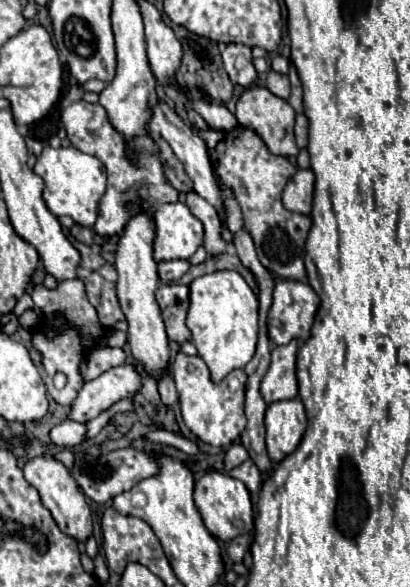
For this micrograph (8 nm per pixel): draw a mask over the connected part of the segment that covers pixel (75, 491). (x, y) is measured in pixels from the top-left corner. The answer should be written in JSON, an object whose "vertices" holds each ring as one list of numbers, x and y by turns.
{"vertices":[[36,456,32,460,28,460,24,464,24,478,40,492,42,504,50,510,52,518,56,520,56,524,60,526,60,530,64,530,64,534,86,542,88,536,92,536,92,516,90,516,90,508,84,500,82,490,78,488,76,480,72,478,70,470,56,460,54,456]]}

